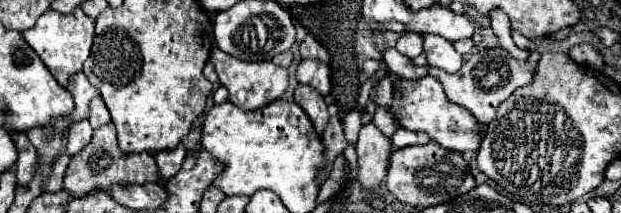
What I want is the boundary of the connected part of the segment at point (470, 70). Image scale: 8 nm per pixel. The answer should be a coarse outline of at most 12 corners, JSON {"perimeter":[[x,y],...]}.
{"perimeter":[[506,50],[468,56],[456,74],[431,67],[450,102],[480,124],[532,82],[540,54],[520,66]]}

